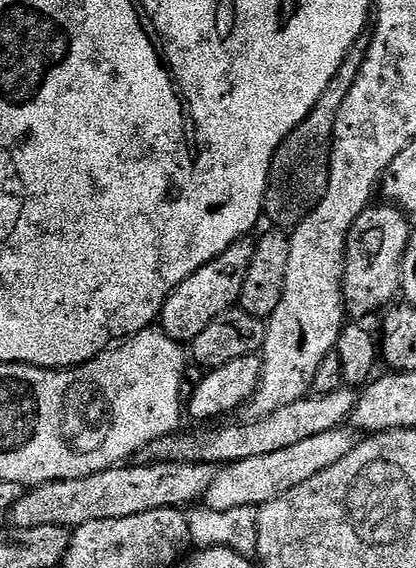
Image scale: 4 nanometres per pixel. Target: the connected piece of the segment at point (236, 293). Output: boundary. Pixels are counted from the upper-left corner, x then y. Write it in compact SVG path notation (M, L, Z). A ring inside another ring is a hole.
M249 236L241 237L236 243L232 243L232 247L228 247L228 251L224 251L219 257L196 270L191 277L184 279L184 283L177 285L162 308L162 332L167 333L173 341L191 343L220 312L235 308L239 304L254 247L255 242Z

